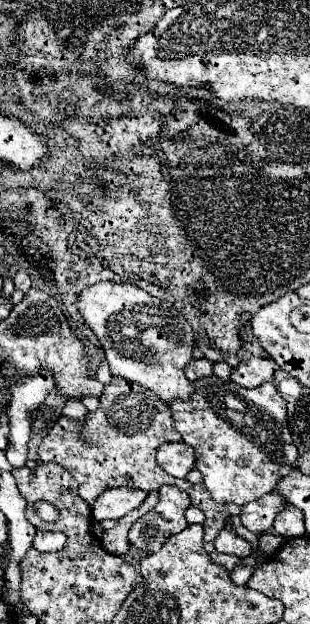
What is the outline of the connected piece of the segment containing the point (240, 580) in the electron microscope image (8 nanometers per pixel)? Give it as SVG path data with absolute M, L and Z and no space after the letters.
M236 563L236 567L232 569L230 577L232 577L232 581L234 581L234 583L238 583L238 585L246 585L248 577L252 575L252 571L254 571L254 567L244 565L244 563Z

